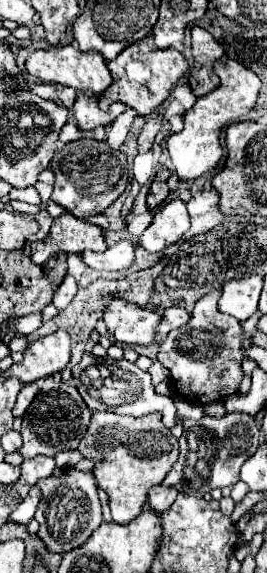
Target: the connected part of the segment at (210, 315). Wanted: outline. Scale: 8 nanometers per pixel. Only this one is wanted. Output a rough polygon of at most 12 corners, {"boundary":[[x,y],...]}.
{"boundary":[[205,293],[171,349],[157,353],[181,397],[239,393],[241,323]]}

